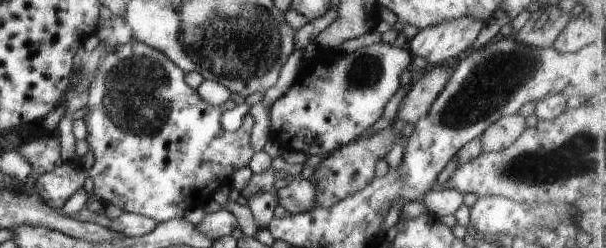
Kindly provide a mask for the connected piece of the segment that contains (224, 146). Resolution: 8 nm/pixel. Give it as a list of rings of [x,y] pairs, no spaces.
[[[132,39],[129,44],[117,45],[113,52],[104,54],[96,70],[82,118],[87,132],[85,140],[95,160],[89,170],[62,163],[34,179],[34,190],[47,207],[63,207],[88,178],[93,181],[90,194],[103,206],[110,205],[121,213],[153,218],[157,223],[181,219],[188,209],[211,200],[213,193],[228,185],[233,172],[249,163],[254,154],[249,147],[253,118],[247,113],[235,132],[223,130],[219,117],[226,110],[233,109],[236,103],[228,99],[220,106],[211,107],[200,100],[197,92],[185,84],[186,73],[161,52]]]

